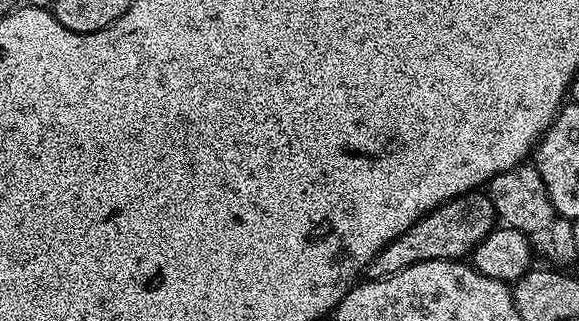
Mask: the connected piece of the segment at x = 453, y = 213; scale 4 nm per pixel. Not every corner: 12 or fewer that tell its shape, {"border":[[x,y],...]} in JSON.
{"border":[[485,192],[453,197],[388,242],[371,278],[457,261],[496,228]]}

